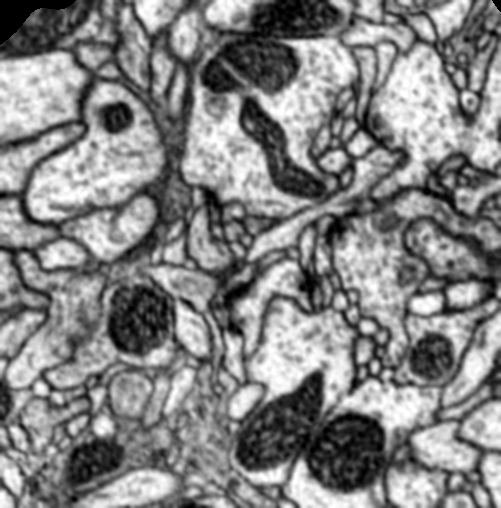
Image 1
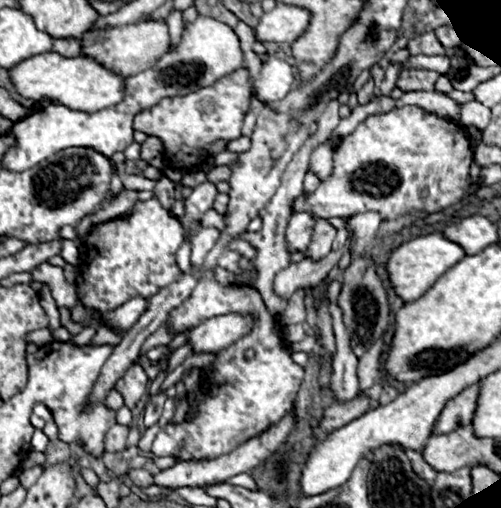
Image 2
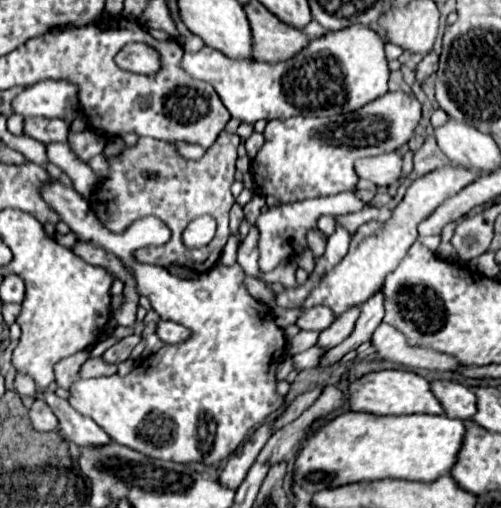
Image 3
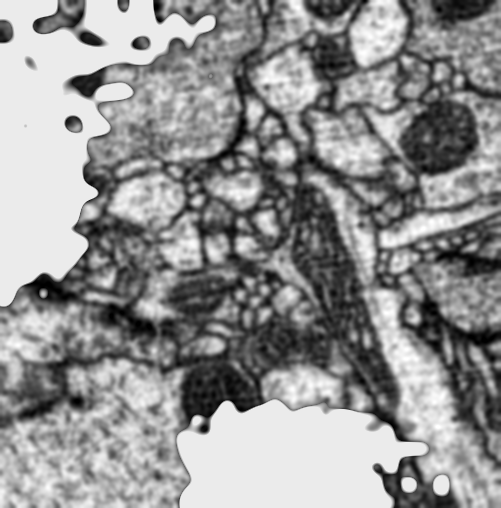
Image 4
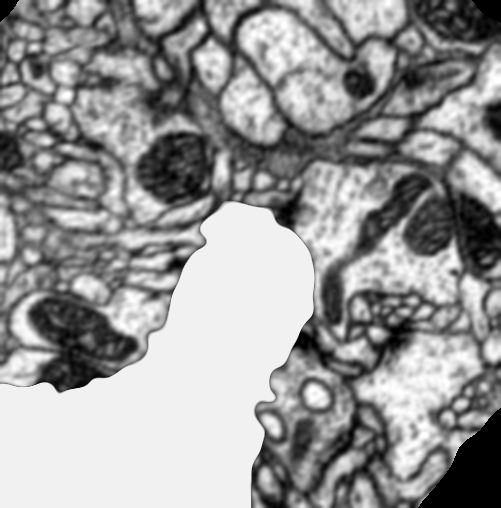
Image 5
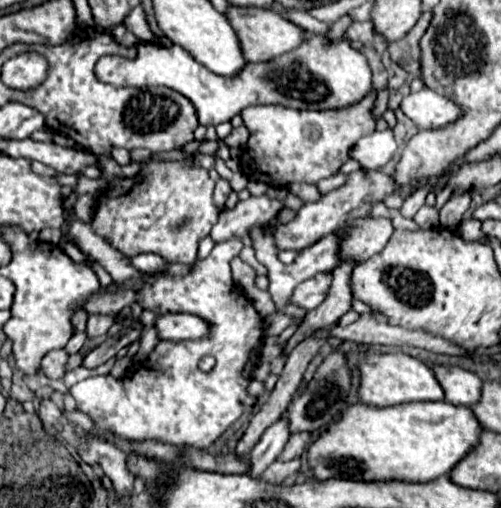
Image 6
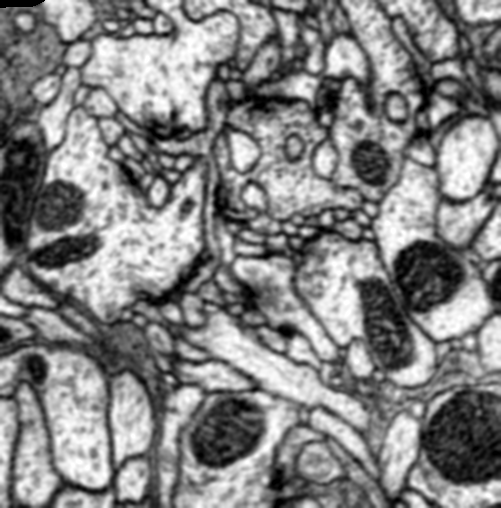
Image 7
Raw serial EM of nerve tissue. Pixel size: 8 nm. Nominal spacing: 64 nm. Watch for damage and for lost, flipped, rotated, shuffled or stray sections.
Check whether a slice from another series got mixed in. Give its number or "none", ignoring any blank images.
4

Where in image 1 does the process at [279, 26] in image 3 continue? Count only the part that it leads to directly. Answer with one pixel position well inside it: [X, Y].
[435, 446]

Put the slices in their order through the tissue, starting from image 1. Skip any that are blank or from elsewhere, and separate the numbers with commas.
1, 5, 7, 3, 6, 2

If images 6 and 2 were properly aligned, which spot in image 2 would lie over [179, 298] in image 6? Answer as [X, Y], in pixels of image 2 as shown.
[188, 317]

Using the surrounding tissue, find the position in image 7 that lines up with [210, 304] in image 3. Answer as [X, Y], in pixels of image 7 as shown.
[189, 225]

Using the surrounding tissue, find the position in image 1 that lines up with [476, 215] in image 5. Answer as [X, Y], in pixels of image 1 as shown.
[261, 17]

